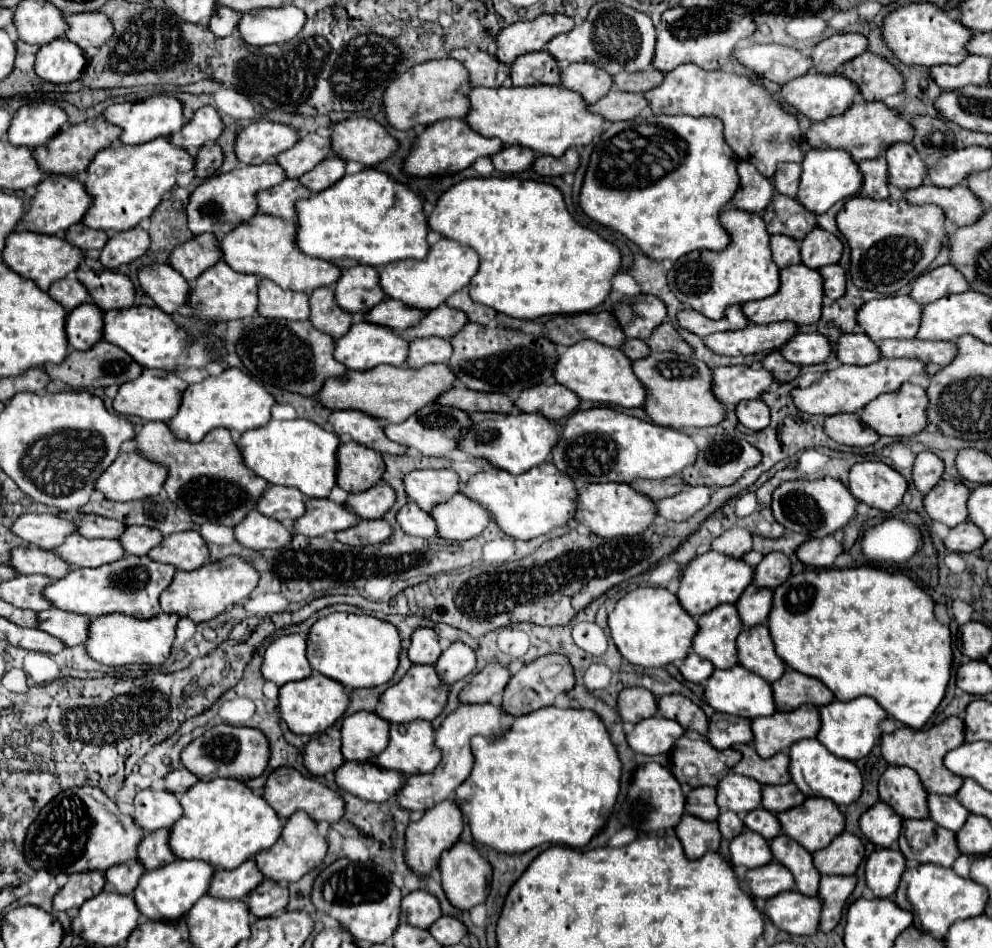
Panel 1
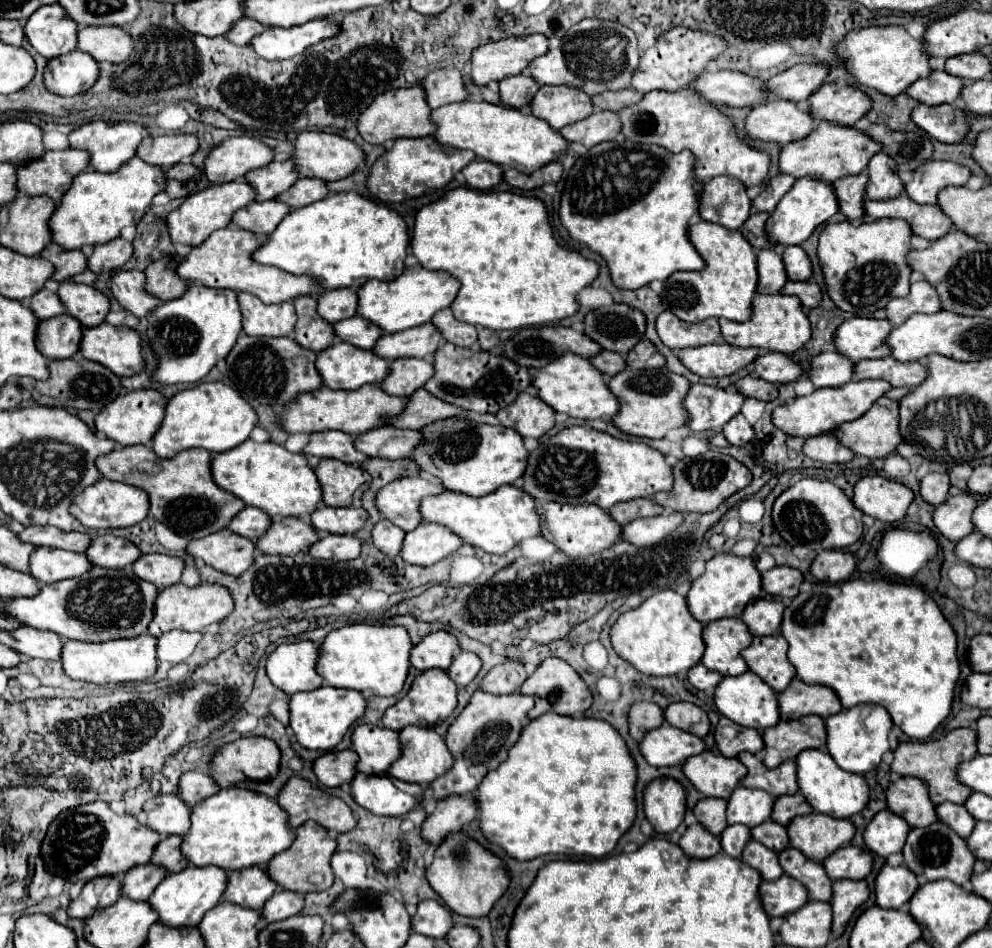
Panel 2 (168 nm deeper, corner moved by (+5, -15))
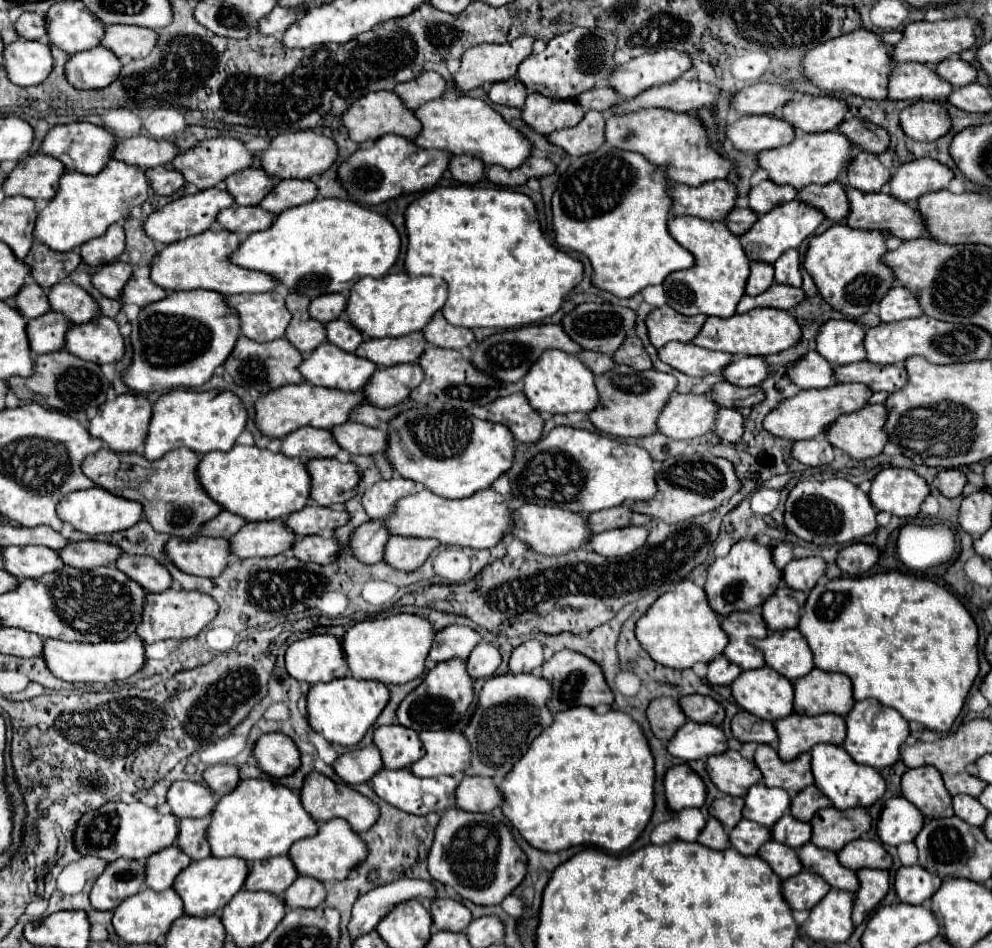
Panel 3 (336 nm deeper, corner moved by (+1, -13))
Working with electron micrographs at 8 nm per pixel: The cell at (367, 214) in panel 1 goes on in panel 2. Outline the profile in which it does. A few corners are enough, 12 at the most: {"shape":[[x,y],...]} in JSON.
{"shape":[[357,192],[291,210],[253,252],[327,290],[391,282],[407,226]]}

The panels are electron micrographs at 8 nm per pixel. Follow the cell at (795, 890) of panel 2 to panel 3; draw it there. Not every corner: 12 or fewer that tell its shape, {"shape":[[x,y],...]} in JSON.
{"shape":[[807,870],[781,882],[799,926],[829,890]]}

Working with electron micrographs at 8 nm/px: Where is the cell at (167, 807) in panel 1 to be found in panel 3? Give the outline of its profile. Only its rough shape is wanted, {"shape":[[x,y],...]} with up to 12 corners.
{"shape":[[173,782],[171,814],[205,818],[215,806],[207,786]]}

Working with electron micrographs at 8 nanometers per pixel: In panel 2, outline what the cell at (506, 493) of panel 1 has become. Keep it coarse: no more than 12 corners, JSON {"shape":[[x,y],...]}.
{"shape":[[517,486],[481,498],[421,500],[421,522],[505,554],[539,536],[535,500]]}

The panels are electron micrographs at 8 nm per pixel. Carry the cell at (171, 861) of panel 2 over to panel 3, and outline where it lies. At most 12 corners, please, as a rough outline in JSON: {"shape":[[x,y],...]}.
{"shape":[[185,818],[177,846],[191,860],[209,856],[205,826],[209,818]]}

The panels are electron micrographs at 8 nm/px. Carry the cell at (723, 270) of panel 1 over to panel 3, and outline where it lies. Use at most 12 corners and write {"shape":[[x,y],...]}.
{"shape":[[669,220],[695,266],[663,280],[685,316],[731,318],[749,258],[725,222]]}

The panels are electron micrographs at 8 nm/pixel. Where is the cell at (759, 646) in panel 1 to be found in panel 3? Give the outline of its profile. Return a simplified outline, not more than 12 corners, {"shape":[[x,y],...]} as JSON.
{"shape":[[795,628],[751,644],[765,664],[791,682],[813,670],[809,646]]}

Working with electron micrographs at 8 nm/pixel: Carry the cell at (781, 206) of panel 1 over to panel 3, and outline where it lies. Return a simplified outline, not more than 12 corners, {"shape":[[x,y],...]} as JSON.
{"shape":[[735,208],[727,218],[729,230],[743,236],[757,222],[751,208]]}

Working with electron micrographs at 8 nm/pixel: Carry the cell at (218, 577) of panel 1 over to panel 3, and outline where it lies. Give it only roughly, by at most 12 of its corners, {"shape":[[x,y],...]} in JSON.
{"shape":[[199,590],[147,594],[145,644],[197,636],[219,612]]}

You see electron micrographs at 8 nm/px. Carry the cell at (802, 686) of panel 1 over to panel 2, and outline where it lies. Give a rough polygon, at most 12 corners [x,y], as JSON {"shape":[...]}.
{"shape":[[791,684],[779,694],[781,720],[843,710],[825,686]]}

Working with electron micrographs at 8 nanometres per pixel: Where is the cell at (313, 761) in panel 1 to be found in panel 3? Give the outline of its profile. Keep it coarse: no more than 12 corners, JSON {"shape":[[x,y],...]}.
{"shape":[[375,746],[341,754],[331,766],[345,784],[369,782],[381,770]]}

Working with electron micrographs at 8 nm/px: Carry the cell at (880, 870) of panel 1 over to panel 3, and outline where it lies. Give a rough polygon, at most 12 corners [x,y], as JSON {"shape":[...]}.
{"shape":[[919,864],[895,874],[895,894],[903,904],[925,904],[941,886],[937,874]]}

